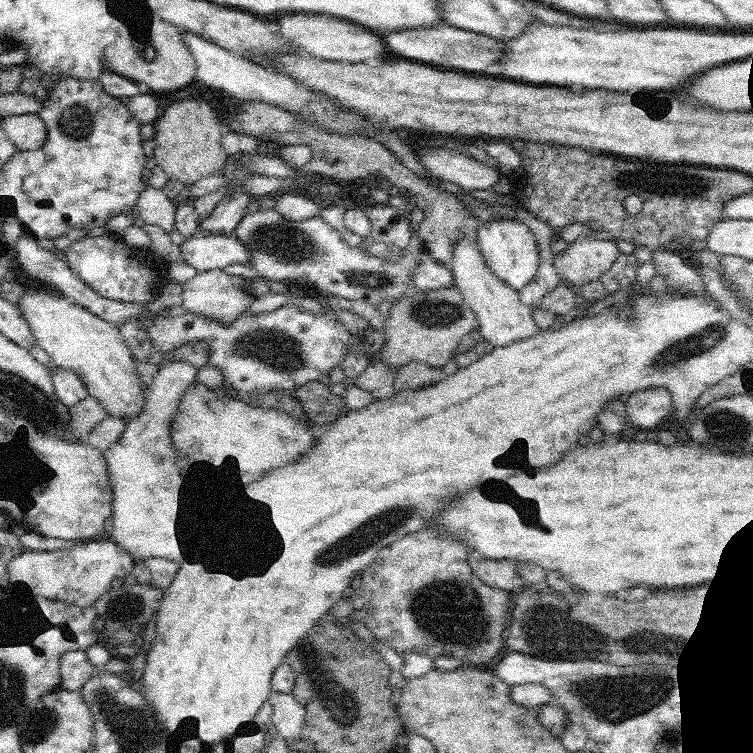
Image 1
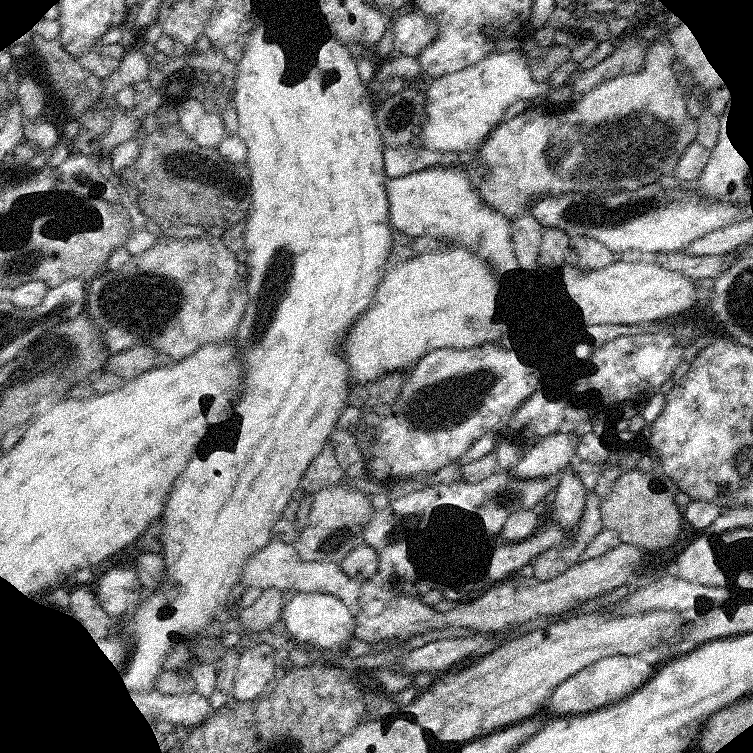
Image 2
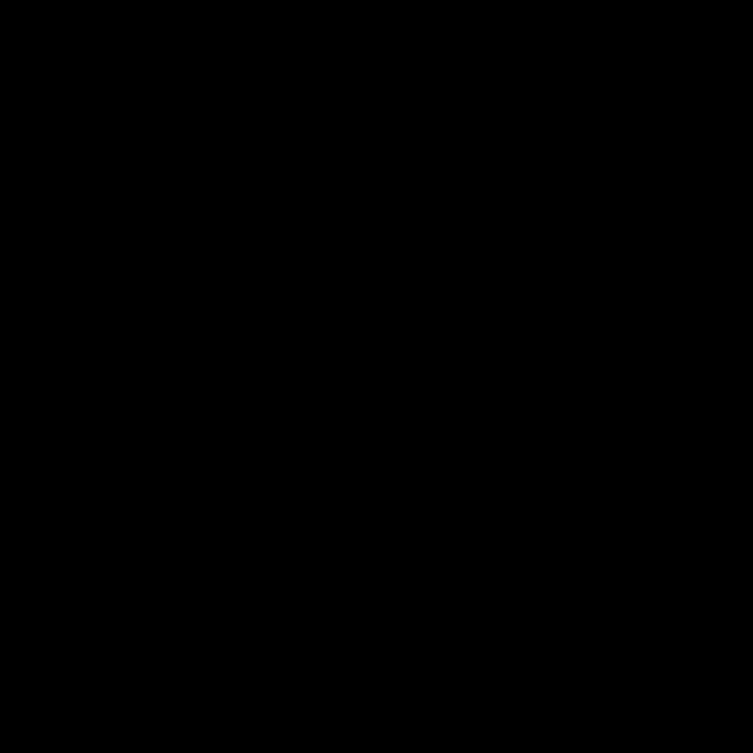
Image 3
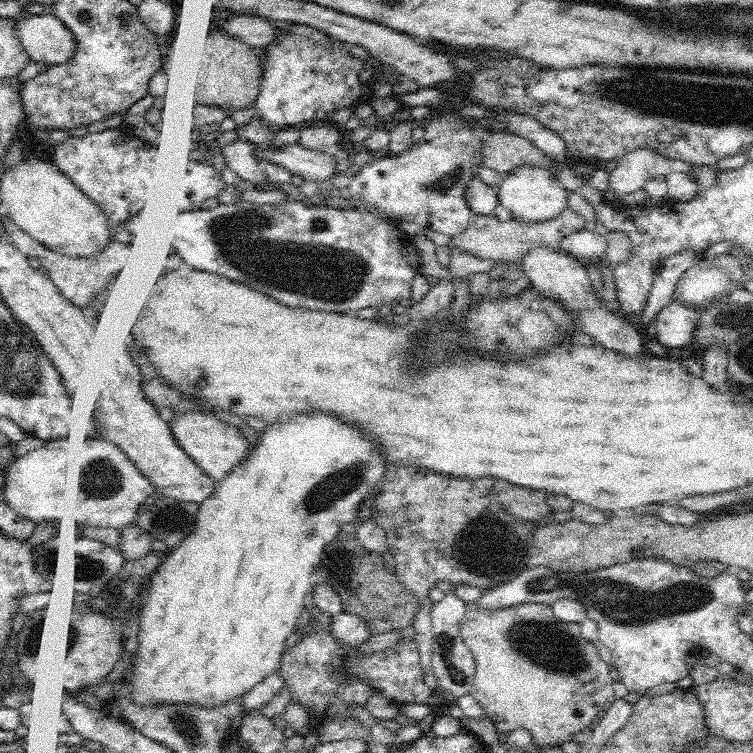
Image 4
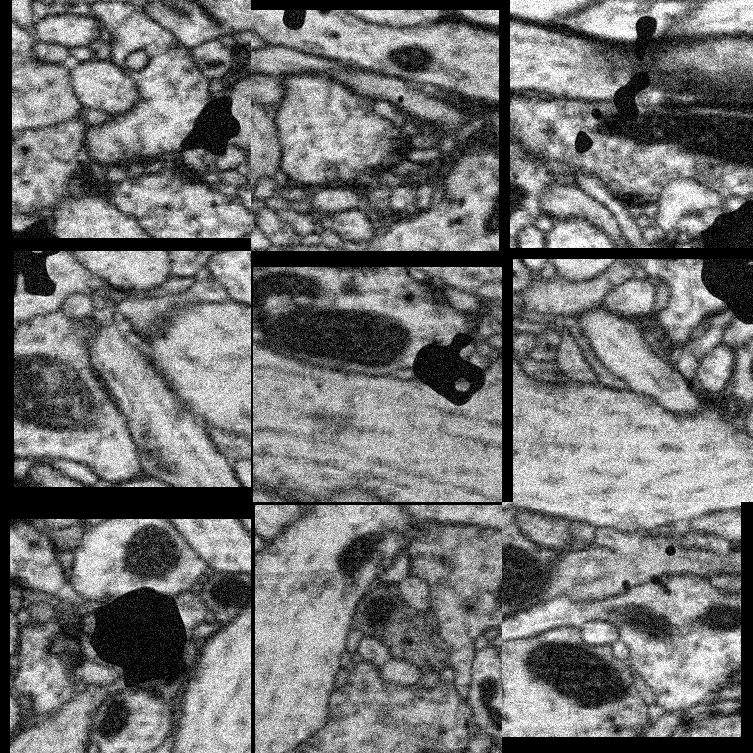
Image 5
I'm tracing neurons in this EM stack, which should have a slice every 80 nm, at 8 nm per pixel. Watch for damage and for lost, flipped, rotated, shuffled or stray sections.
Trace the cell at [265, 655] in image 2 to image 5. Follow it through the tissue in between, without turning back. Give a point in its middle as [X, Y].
[683, 197]

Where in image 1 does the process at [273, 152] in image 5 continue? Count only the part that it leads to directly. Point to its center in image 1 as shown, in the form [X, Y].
[188, 136]

